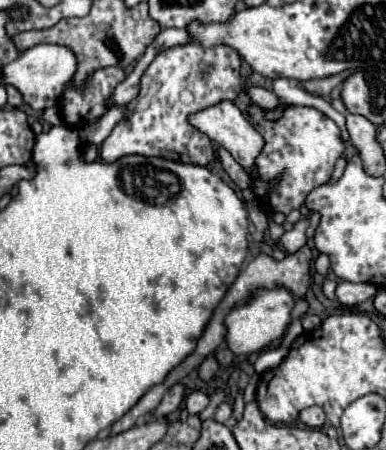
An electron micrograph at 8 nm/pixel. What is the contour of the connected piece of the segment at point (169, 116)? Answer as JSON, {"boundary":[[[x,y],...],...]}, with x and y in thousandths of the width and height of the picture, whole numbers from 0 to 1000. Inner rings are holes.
{"boundary":[[[497,93],[415,116],[373,160],[363,213],[332,231],[326,262],[264,316],[259,356],[285,364],[332,342],[363,342],[534,369],[554,356],[554,320],[528,293],[487,276],[487,258],[580,222],[611,227],[622,204],[622,124],[601,107],[580,98],[528,107]]]}

